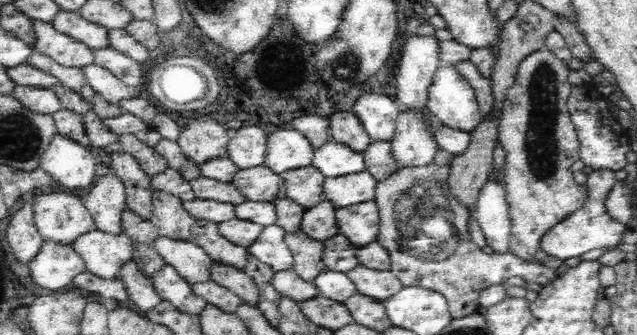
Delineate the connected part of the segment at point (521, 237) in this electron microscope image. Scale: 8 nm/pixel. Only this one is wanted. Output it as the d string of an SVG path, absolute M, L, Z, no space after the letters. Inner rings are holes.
M542 48L532 54L526 55L522 62L518 65L517 75L514 84L507 90L506 100L502 103L502 114L500 115L500 122L498 123L498 143L504 147L506 151L506 166L507 166L507 182L506 182L506 202L510 204L510 218L512 218L511 233L509 236L509 252L516 254L518 258L529 259L530 262L537 260L540 255L541 238L548 232L555 224L562 222L572 212L579 210L586 202L588 185L578 184L574 180L574 174L570 171L572 165L580 159L580 144L575 133L575 126L571 121L569 109L567 108L567 100L571 93L571 84L568 81L568 73L570 72L568 64L561 61L547 48Z

